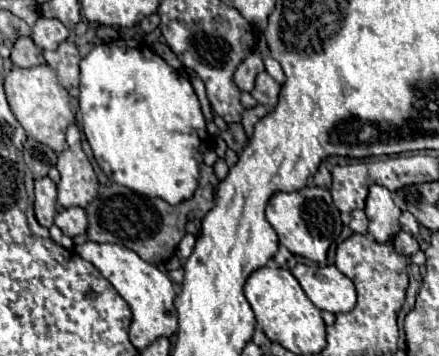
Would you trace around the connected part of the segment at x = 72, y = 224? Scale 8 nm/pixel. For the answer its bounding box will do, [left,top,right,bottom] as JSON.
[56,208,88,238]

